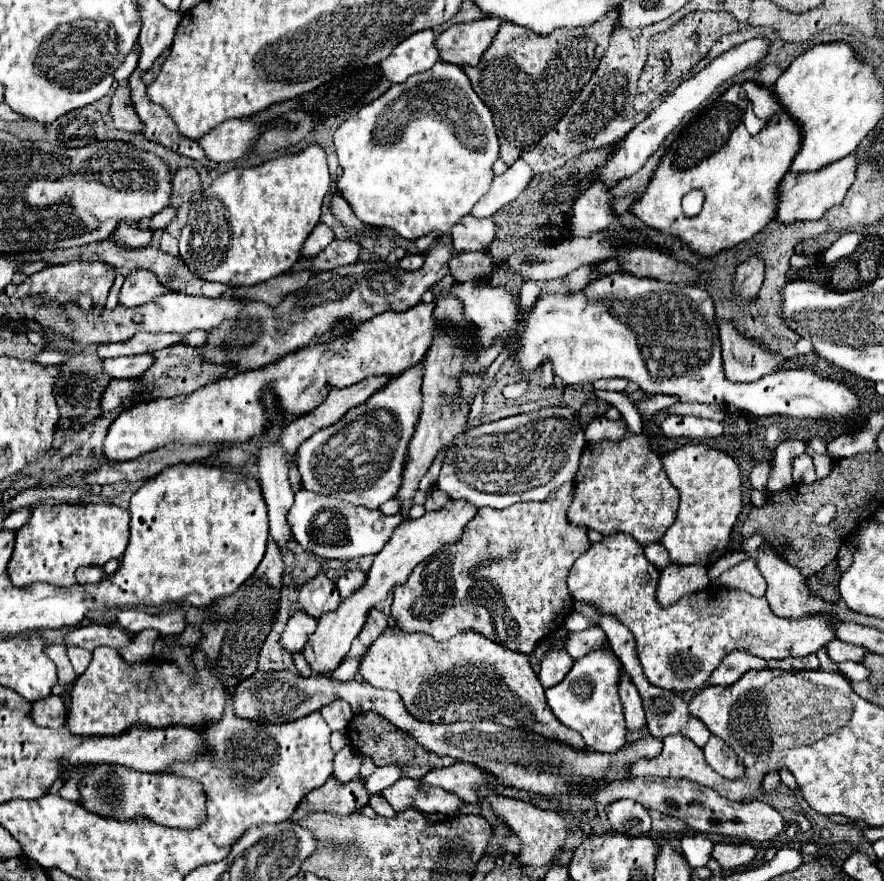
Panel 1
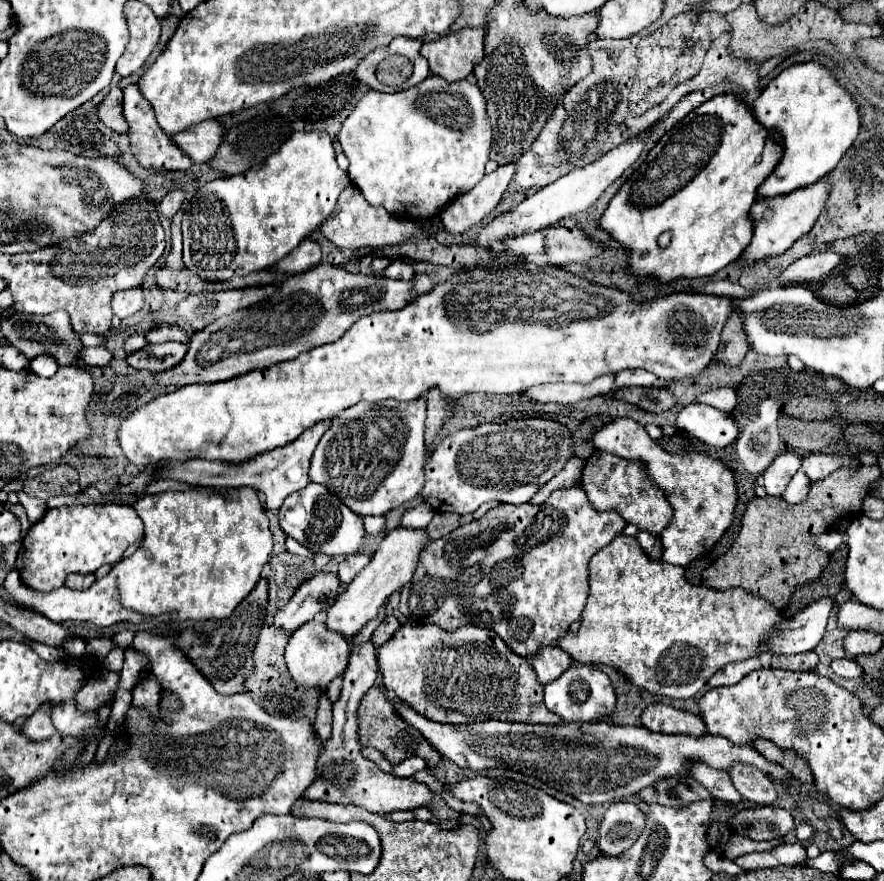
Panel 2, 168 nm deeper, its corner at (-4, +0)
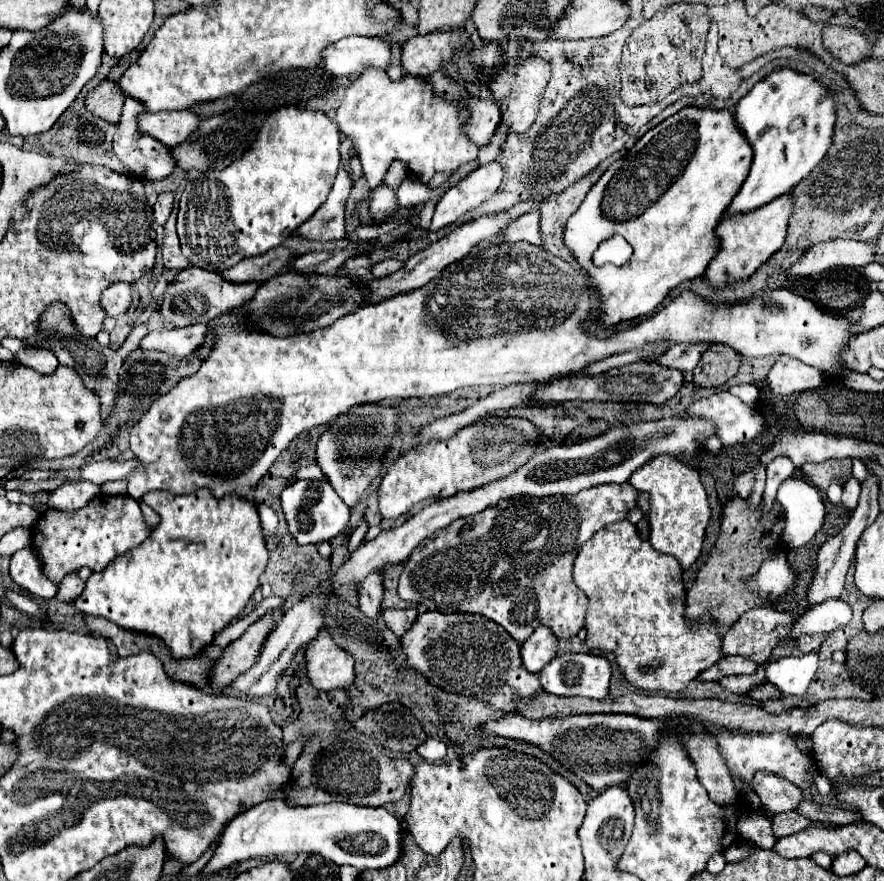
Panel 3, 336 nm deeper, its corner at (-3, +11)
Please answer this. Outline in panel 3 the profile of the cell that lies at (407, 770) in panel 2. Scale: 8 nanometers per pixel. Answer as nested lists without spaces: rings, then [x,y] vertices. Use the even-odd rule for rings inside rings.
[[[429,738],[427,742],[423,742],[419,748],[417,748],[419,756],[423,760],[429,760],[429,762],[437,762],[437,760],[445,760],[447,756],[447,748],[443,742],[435,740],[435,738]]]

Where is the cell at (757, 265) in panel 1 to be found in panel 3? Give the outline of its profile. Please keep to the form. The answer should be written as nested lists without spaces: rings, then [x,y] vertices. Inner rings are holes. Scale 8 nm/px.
[[[727,344],[709,346],[693,370],[693,382],[697,386],[721,386],[733,378],[739,370],[741,358],[735,348]]]

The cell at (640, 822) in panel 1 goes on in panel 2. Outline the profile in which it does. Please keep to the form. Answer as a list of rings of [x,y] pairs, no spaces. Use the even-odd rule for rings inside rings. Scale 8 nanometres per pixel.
[[[630,801],[612,803],[598,827],[596,845],[602,855],[616,857],[622,855],[640,837],[644,829],[644,813]]]

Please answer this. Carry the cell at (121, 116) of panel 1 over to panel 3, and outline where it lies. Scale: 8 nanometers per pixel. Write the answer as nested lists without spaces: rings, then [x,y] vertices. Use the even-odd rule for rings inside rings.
[[[103,80],[93,92],[87,94],[85,106],[95,116],[99,116],[111,124],[117,124],[121,118],[123,100],[125,100],[125,94],[121,92],[119,84],[111,82],[111,80]]]

